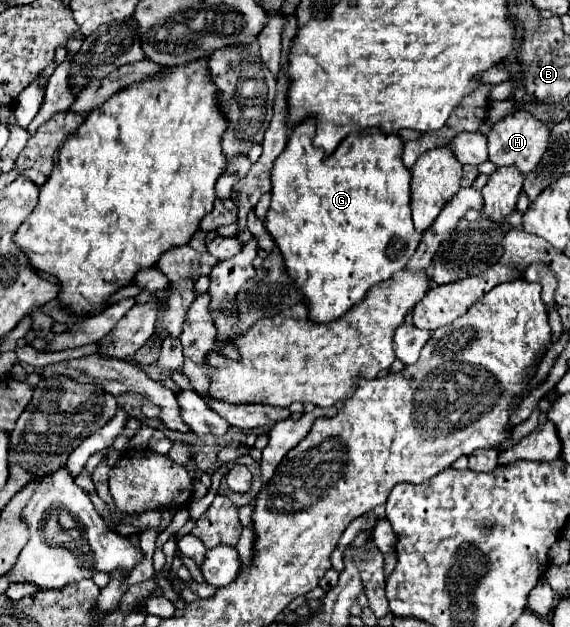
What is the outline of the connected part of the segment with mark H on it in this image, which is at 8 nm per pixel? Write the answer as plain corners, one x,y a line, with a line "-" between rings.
517,106
513,114
507,114
503,120
491,124
491,130
487,132
489,160
495,166
517,166
525,174
539,164
541,156
547,150
547,144
549,144
549,128
541,120
525,112
521,106

